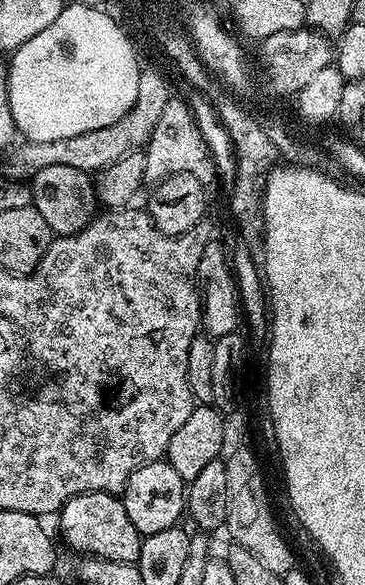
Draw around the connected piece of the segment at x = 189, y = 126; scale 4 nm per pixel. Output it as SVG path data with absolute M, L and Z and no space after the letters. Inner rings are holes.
M172 95L161 111L162 119L157 123L153 135L145 146L145 182L158 183L169 175L191 173L205 187L215 177L215 161L203 142L203 133L191 114L191 109L179 98Z

